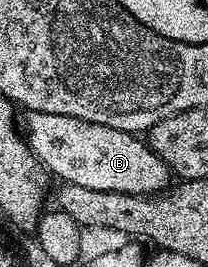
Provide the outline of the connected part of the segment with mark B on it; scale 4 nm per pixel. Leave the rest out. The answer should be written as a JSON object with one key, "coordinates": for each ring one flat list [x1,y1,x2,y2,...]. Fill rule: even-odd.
{"coordinates":[[27,112,25,116,24,136,27,145,38,158,43,170,51,174,54,172,59,182,88,187,92,191,153,195,163,192,171,180,169,167,152,152,141,136,68,115]]}

